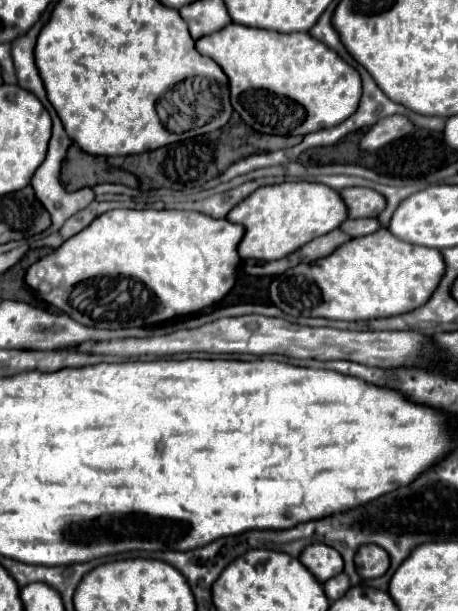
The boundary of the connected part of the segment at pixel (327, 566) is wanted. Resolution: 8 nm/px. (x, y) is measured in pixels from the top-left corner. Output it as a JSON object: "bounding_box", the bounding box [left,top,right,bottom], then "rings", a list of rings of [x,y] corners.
{"bounding_box":[299,544,343,582],"rings":[[[311,544],[307,546],[299,560],[311,570],[311,574],[319,580],[325,582],[331,576],[339,574],[343,570],[343,558],[339,556],[339,552],[335,552],[335,548],[327,546],[327,544]]]}

